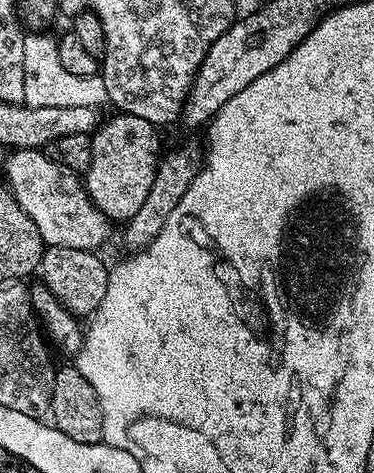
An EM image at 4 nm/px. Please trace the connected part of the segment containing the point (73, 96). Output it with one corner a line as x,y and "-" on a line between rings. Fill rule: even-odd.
30,32
23,40
23,98
31,108
55,106
103,107
108,101
101,75
77,78
63,69
58,57
57,39
46,32

